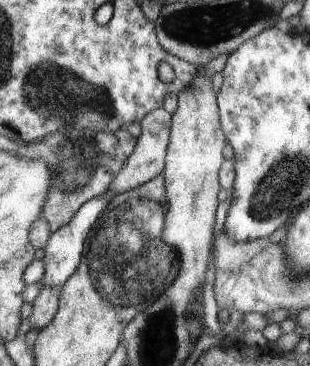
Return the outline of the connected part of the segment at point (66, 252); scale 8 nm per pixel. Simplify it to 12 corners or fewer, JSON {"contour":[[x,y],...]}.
{"contour":[[115,195],[83,205],[50,234],[44,275],[36,283],[62,286],[77,271],[85,241]]}

